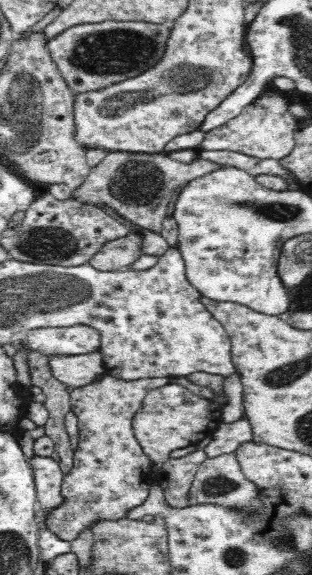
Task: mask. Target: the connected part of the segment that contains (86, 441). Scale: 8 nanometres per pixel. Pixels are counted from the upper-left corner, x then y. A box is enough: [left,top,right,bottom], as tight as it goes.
[46,352,163,541]

